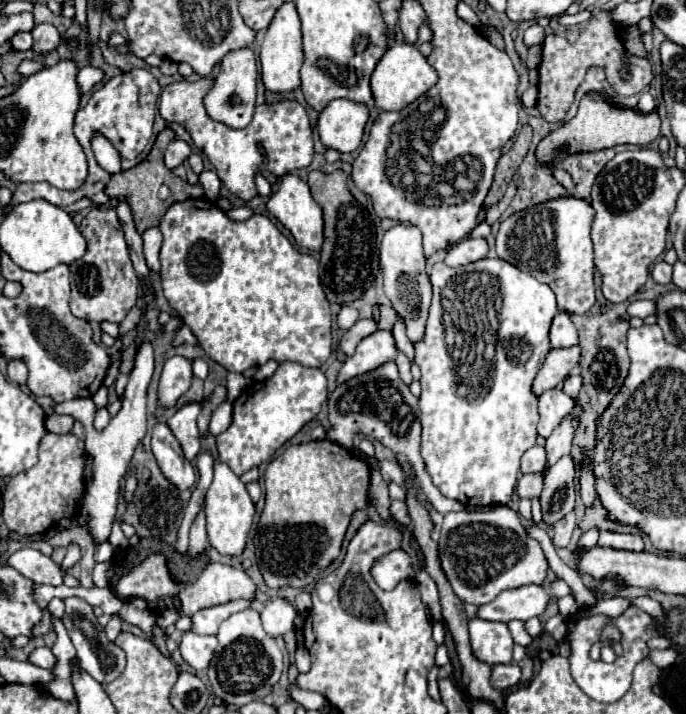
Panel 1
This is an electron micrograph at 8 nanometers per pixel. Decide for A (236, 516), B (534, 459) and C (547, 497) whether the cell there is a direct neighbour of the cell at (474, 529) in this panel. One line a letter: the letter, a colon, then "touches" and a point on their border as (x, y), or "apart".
A: apart
B: apart
C: apart

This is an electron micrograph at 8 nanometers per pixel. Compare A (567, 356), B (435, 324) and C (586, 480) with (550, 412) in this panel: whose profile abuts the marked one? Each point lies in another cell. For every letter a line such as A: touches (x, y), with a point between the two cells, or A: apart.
A: touches (547, 391)
B: touches (537, 419)
C: apart

